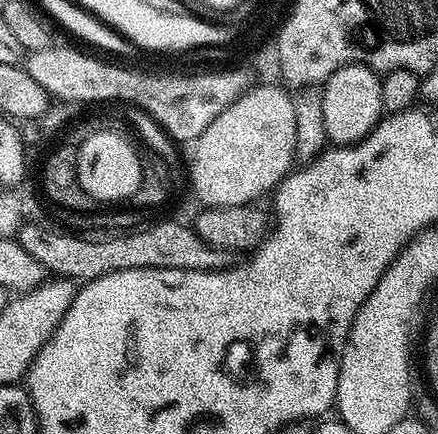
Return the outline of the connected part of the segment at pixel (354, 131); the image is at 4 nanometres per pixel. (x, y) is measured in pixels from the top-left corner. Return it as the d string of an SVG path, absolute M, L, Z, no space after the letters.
M348 64L335 74L331 74L320 89L321 94L321 127L325 129L325 140L337 146L358 144L364 136L368 136L383 119L381 107L381 76L374 72L368 64Z

